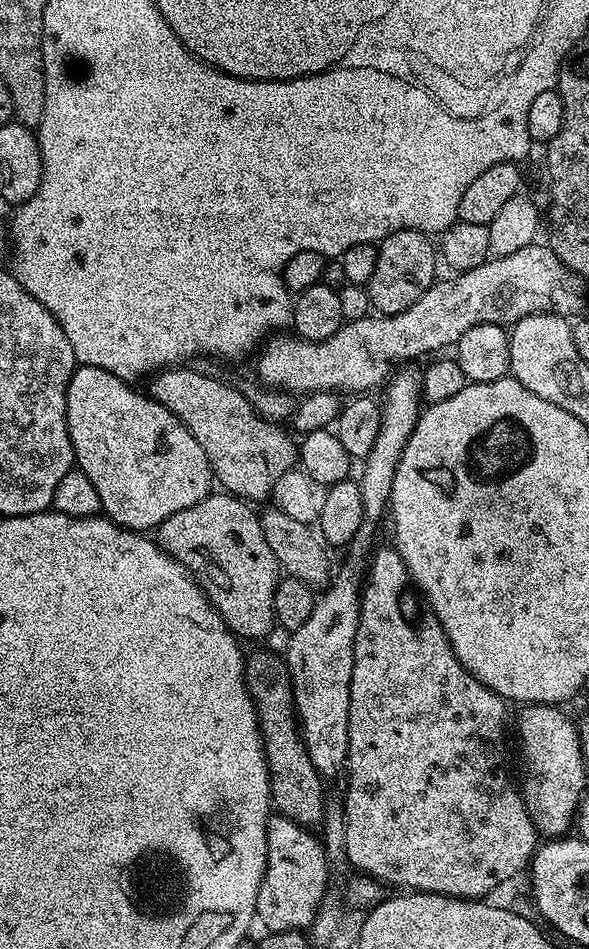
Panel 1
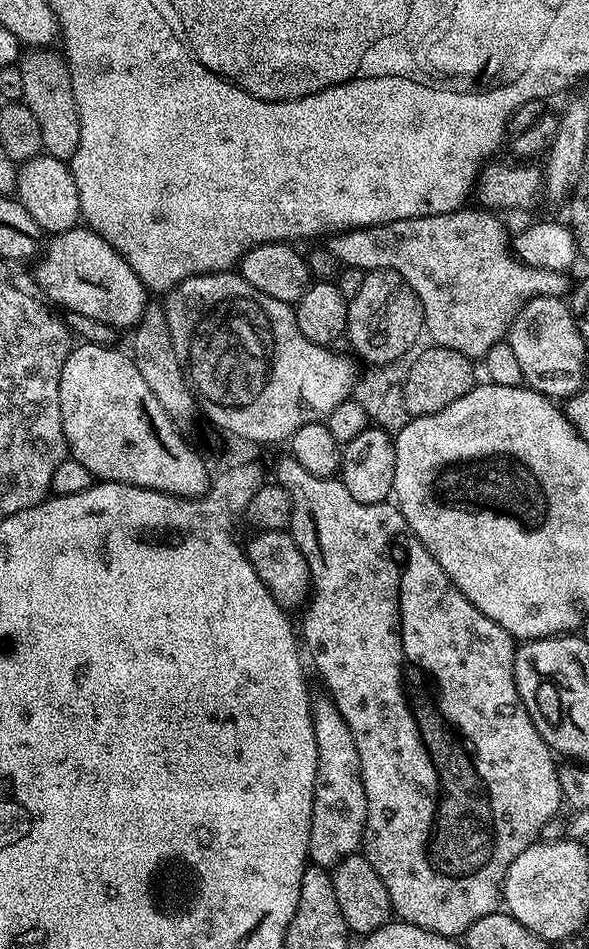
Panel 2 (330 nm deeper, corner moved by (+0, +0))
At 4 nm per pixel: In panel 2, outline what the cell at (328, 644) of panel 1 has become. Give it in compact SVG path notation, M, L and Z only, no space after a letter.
M324 698L321 704L319 701L315 705L314 719L318 770L308 858L315 867L331 870L347 856L357 855L361 851L366 826L366 790L362 782L362 762L358 758L358 746L354 746L354 734L350 734L342 714L331 699Z

